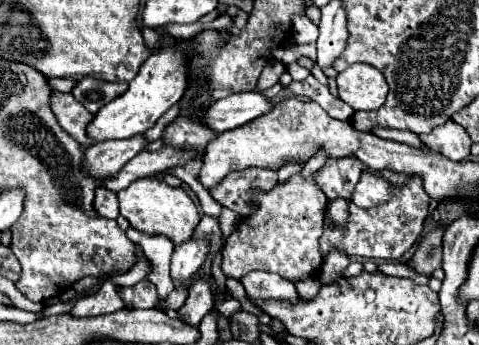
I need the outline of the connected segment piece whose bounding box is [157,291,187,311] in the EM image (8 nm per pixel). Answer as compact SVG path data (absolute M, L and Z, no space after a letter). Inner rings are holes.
M171 291L169 293L169 297L167 297L167 303L169 305L157 305L159 309L179 309L183 303L185 303L185 299L187 299L187 291Z

